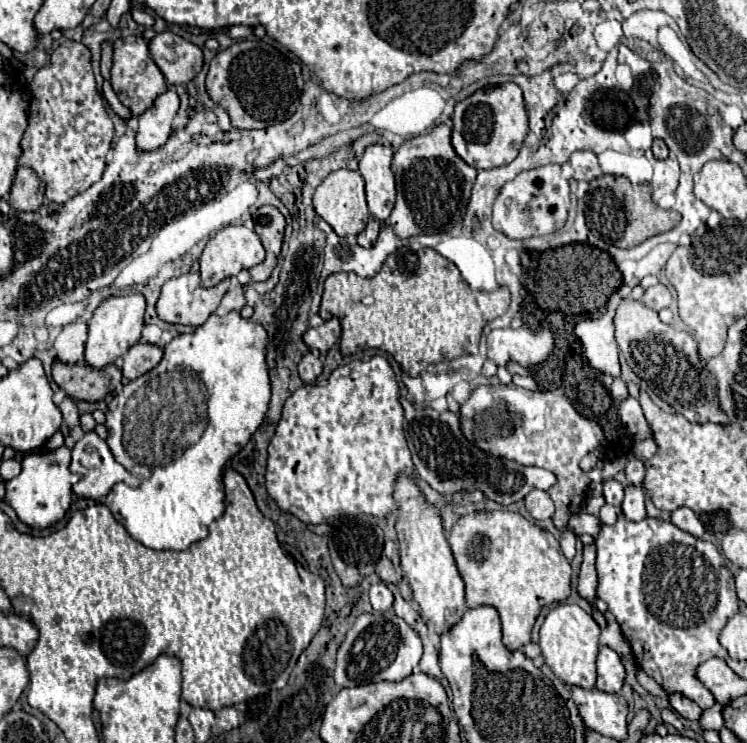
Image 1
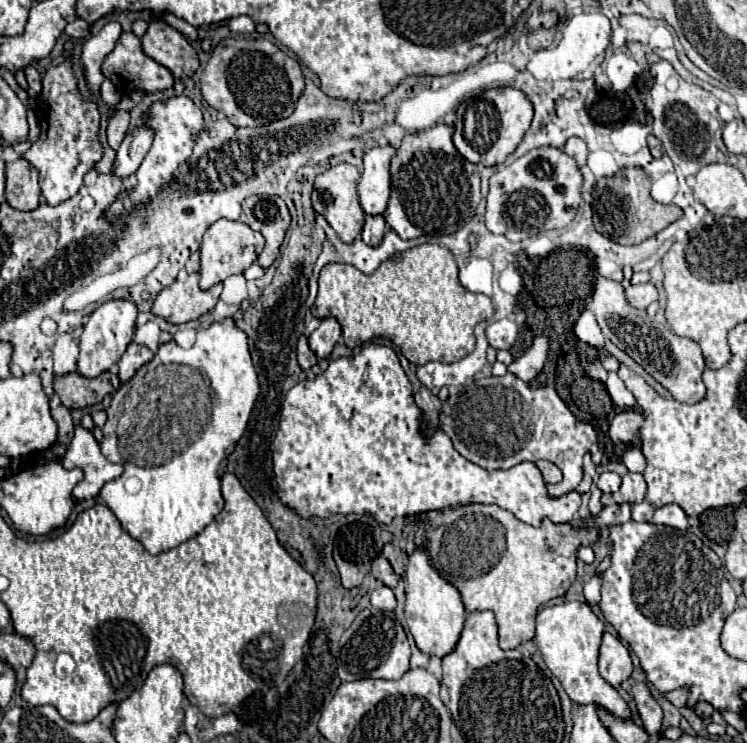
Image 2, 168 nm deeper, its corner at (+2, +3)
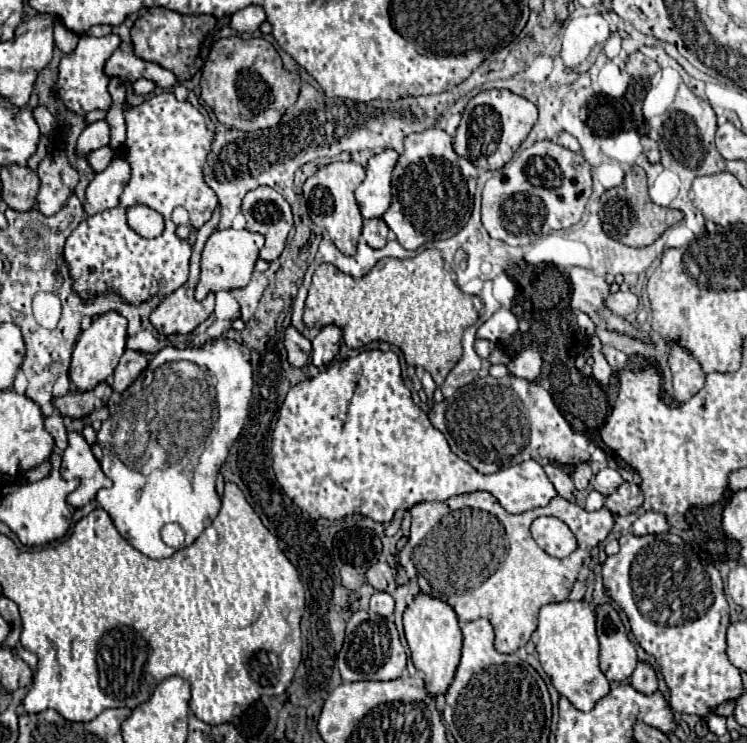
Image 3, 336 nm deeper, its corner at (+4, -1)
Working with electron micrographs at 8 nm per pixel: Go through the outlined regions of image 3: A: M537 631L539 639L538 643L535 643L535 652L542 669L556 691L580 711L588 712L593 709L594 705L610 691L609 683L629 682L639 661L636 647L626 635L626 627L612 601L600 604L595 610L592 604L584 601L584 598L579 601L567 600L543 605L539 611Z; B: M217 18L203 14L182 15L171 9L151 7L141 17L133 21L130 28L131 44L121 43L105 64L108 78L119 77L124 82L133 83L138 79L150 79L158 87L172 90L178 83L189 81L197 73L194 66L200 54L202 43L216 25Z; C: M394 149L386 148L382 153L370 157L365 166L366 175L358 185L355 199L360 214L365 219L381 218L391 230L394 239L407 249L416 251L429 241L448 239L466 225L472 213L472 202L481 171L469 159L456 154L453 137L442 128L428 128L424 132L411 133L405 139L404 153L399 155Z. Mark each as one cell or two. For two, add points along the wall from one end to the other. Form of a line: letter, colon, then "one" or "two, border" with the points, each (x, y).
A: two, border (595, 610), (598, 668), (609, 682)
B: two, border (131, 44), (130, 46), (138, 56), (167, 68), (177, 81)
C: two, border (399, 155), (392, 169), (390, 203), (380, 217)

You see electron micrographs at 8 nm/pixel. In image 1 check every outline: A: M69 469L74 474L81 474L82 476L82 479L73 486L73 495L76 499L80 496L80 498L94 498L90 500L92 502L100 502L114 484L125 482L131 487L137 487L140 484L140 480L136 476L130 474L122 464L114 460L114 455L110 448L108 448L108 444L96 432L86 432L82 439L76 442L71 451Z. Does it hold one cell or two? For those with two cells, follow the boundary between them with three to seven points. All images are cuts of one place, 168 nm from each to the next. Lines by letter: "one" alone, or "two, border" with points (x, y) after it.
A: one

